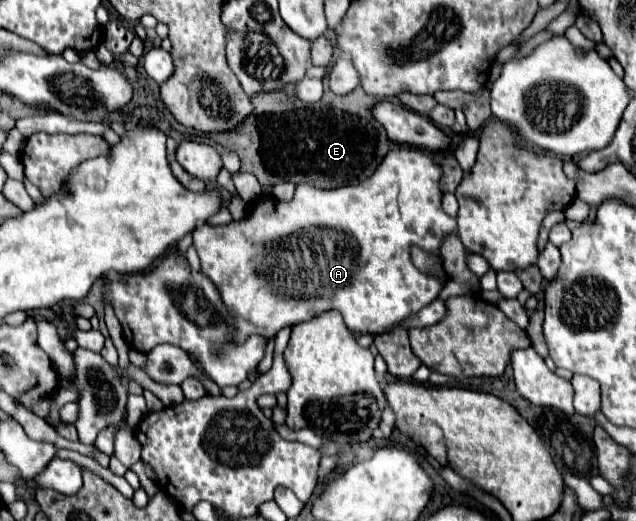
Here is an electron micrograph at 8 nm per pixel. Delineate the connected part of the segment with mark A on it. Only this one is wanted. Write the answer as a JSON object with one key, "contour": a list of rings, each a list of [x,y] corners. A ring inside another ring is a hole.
{"contour":[[[396,148],[386,154],[378,170],[366,182],[320,190],[298,184],[292,202],[278,202],[272,196],[260,198],[250,206],[252,212],[226,226],[202,224],[192,232],[194,248],[202,262],[202,272],[218,286],[224,304],[236,318],[236,338],[262,334],[276,336],[284,326],[312,320],[326,310],[338,310],[348,328],[356,332],[384,332],[406,316],[436,300],[442,284],[422,274],[410,260],[410,244],[440,252],[442,238],[456,230],[456,220],[442,208],[438,180],[442,168],[428,152],[418,148]]]}

